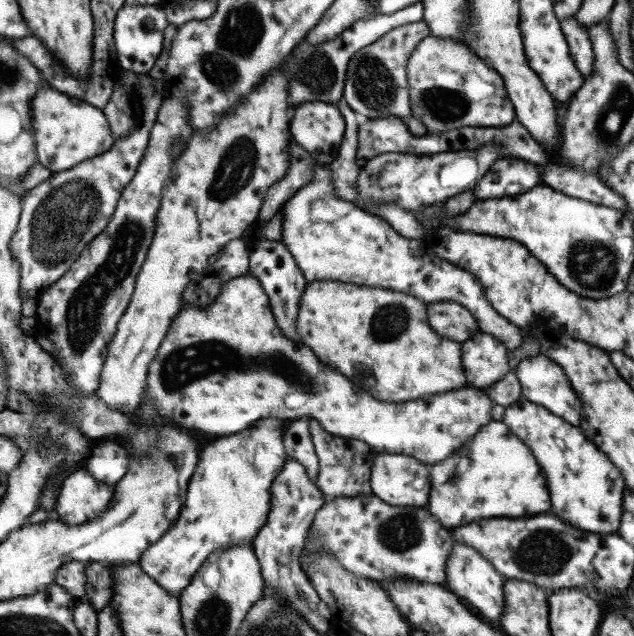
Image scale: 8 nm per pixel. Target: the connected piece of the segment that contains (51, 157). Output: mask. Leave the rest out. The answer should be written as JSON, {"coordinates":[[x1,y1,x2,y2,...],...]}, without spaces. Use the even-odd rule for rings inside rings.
{"coordinates":[[49,85,43,90,40,96,36,96,36,108,32,108,32,118,36,120,36,140,40,140,38,160,46,168,59,174,62,170,71,170,114,147,115,133,106,120,107,114,100,108]]}

